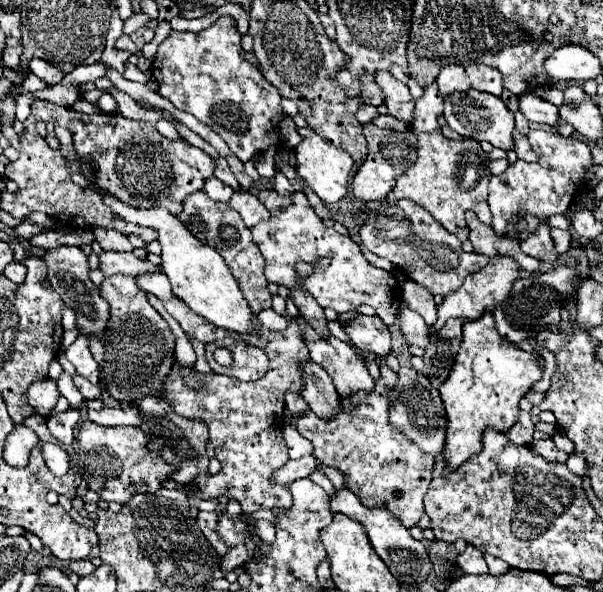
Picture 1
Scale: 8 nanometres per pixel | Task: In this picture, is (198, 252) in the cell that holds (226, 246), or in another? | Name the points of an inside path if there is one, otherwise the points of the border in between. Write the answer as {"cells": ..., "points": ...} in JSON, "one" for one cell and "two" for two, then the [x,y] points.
{"cells":"two","points":[[178,219],[204,245],[213,247],[220,253],[221,258],[224,258],[225,266],[228,266],[229,272],[232,272],[238,284]]}

